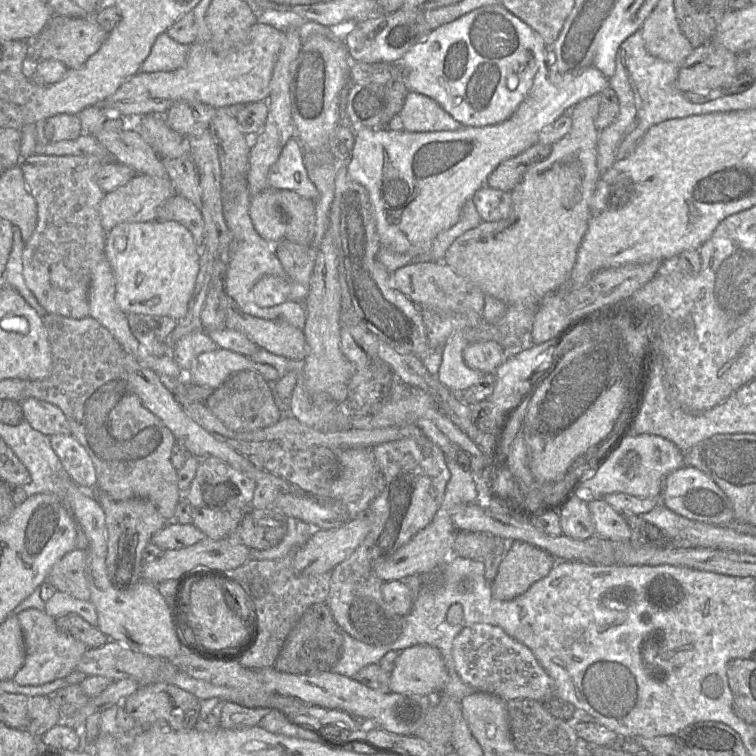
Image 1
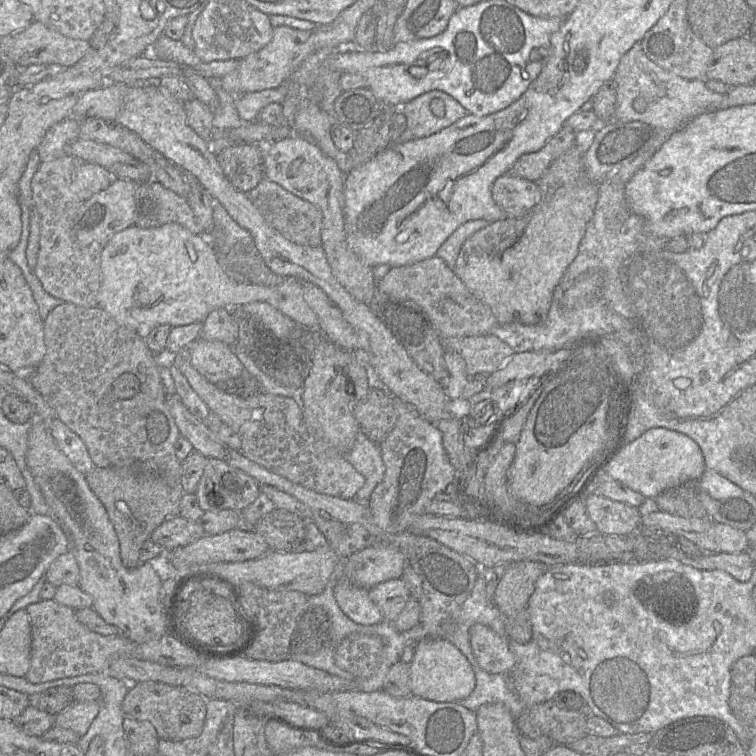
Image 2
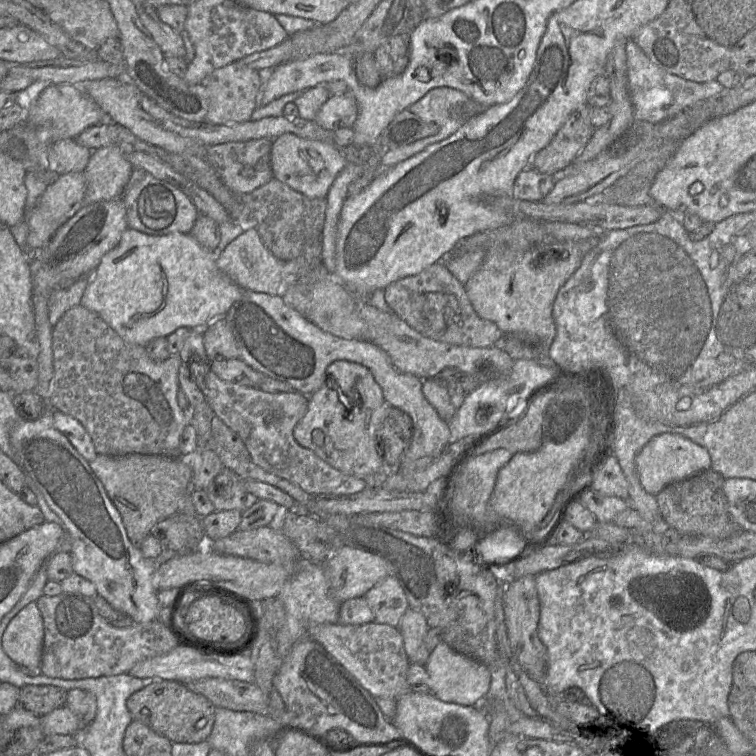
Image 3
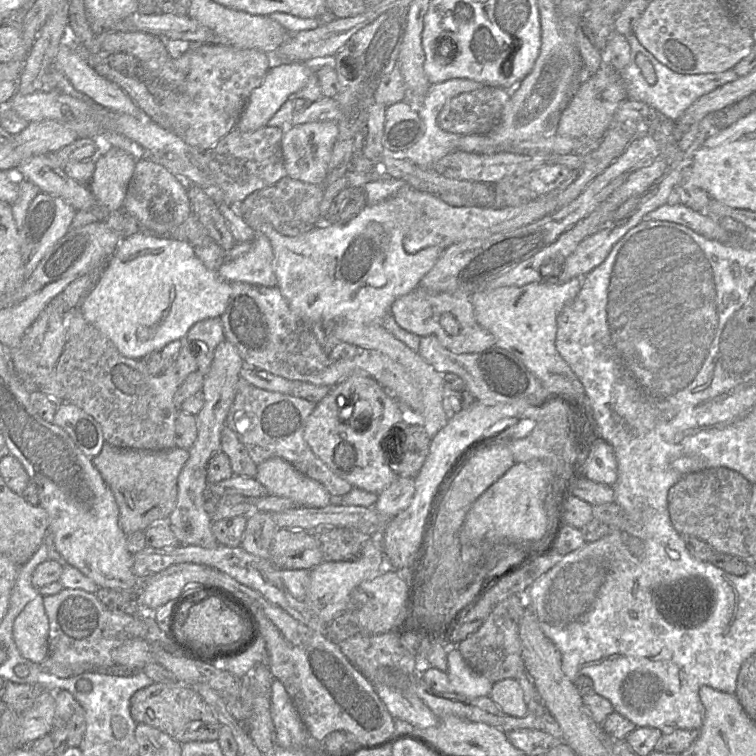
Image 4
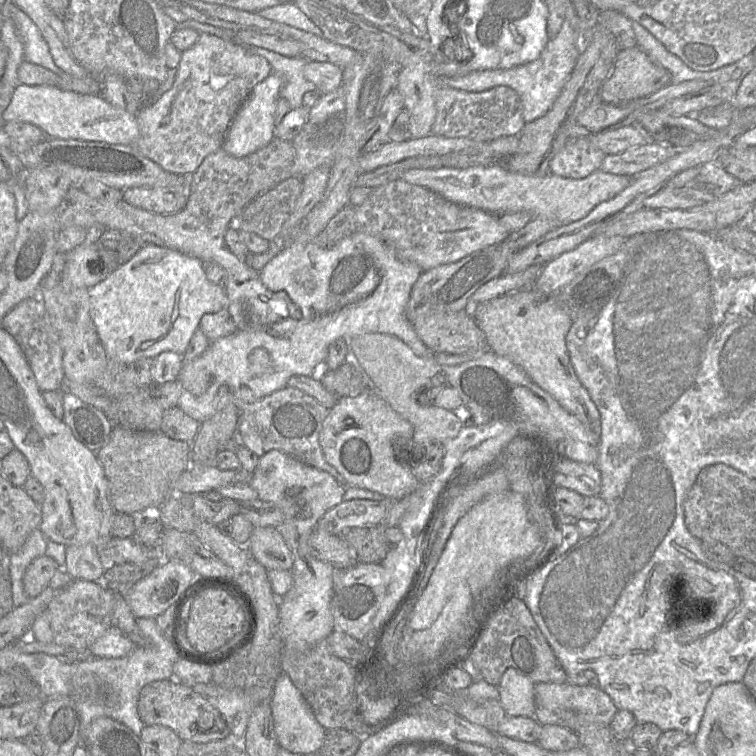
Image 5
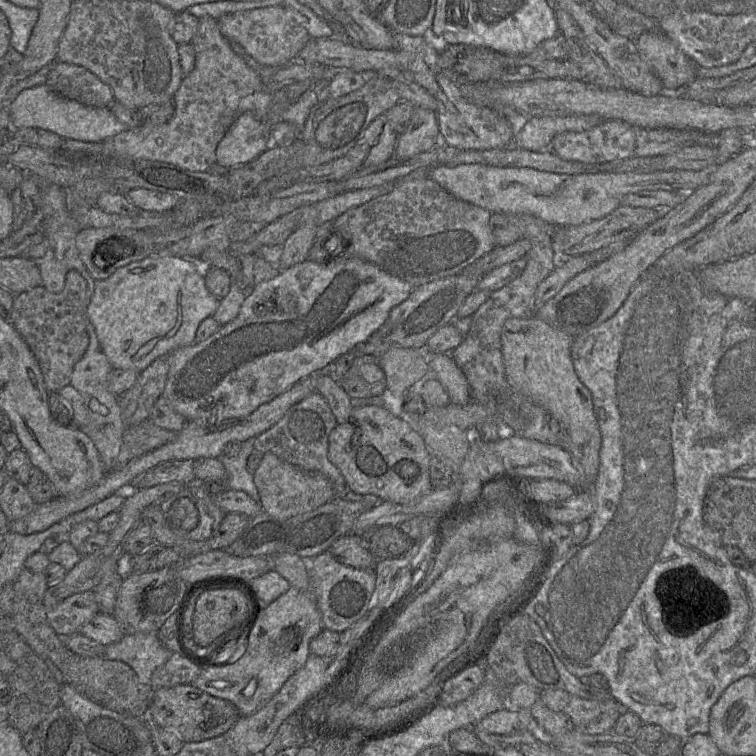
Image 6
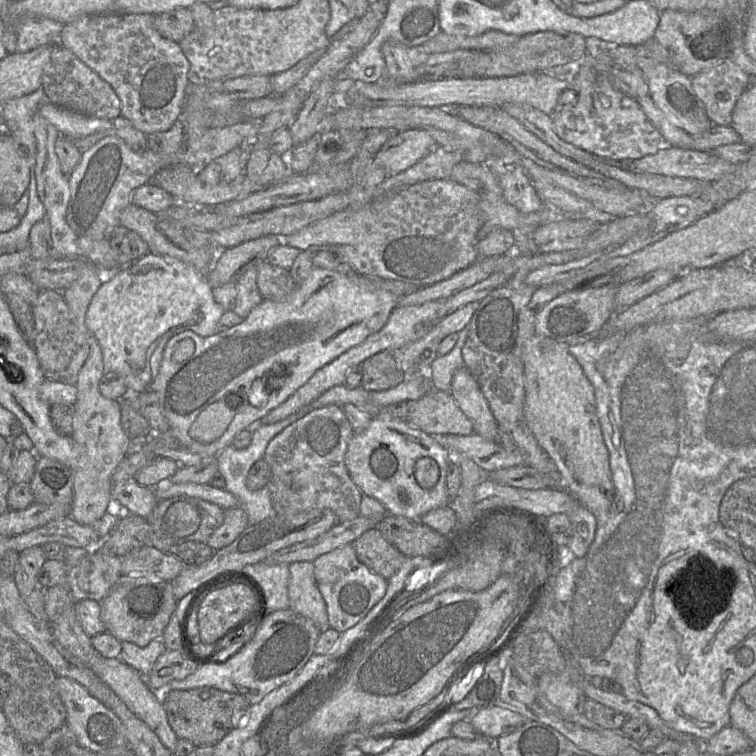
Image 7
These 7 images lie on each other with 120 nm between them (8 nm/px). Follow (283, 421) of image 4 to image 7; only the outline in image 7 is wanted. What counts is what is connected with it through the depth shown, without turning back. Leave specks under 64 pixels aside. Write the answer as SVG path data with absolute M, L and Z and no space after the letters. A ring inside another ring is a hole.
M329 405L312 410L269 442L263 458L273 477L273 484L267 487L277 514L328 509L337 516L339 522L360 515L363 494L352 481L344 461L354 434L342 408Z

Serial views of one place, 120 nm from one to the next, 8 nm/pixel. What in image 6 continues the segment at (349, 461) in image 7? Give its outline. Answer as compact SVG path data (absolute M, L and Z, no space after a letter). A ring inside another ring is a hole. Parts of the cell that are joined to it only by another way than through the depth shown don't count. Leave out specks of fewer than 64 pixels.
M368 405L363 407L354 407L347 421L344 423L338 423L328 438L328 458L330 462L340 470L350 491L357 494L375 495L383 501L389 501L396 504L410 503L431 492L433 487L429 473L430 457L431 453L426 447L423 438L406 421L395 416L386 407L381 406Z

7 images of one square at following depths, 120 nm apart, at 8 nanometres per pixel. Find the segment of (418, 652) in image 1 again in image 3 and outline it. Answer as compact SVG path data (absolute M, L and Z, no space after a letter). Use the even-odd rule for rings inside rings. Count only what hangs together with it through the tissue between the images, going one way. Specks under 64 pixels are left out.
M444 641L431 651L424 667L429 676L430 693L444 702L475 706L484 700L489 690L491 674L488 666L460 654Z

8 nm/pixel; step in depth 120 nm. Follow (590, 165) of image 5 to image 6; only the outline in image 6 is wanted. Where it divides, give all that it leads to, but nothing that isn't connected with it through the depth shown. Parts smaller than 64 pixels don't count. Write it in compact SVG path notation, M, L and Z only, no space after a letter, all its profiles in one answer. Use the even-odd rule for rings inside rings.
M607 119L599 125L582 132L563 132L555 137L551 149L561 159L587 164L623 161L634 156L636 127L625 121Z

